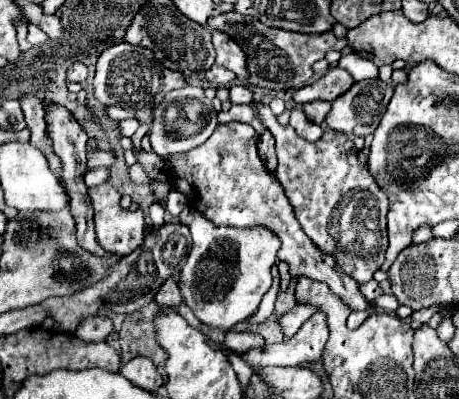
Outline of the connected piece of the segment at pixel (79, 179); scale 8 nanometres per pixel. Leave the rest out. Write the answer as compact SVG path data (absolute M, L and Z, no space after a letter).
M59 103L45 105L45 121L47 121L47 127L49 127L49 137L53 141L53 149L55 149L57 155L61 155L61 161L63 161L63 177L67 181L67 193L71 197L71 213L73 213L73 219L77 223L77 243L85 251L93 253L95 257L103 257L105 251L97 245L97 239L95 239L93 207L91 207L91 201L89 201L89 195L87 195L87 185L83 181L83 175L87 171L87 155L85 155L87 133L79 125L79 121Z

